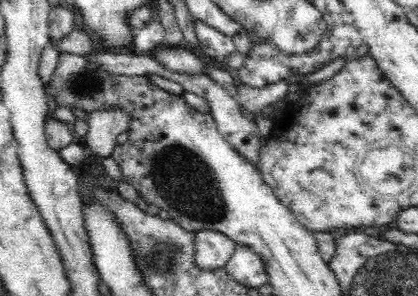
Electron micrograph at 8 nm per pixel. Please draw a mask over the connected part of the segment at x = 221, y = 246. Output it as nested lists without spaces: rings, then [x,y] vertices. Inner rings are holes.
[[[201,230],[193,233],[194,263],[201,270],[223,268],[233,254],[236,242],[222,232]]]

